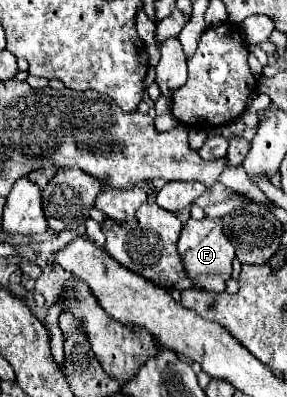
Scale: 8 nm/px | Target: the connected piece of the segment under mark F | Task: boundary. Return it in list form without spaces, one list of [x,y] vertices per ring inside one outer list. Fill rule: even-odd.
[[[188,219],[182,227],[178,239],[178,253],[186,265],[188,277],[196,281],[196,287],[206,291],[224,291],[224,283],[232,273],[232,259],[234,259],[234,245],[224,233],[222,219]]]

